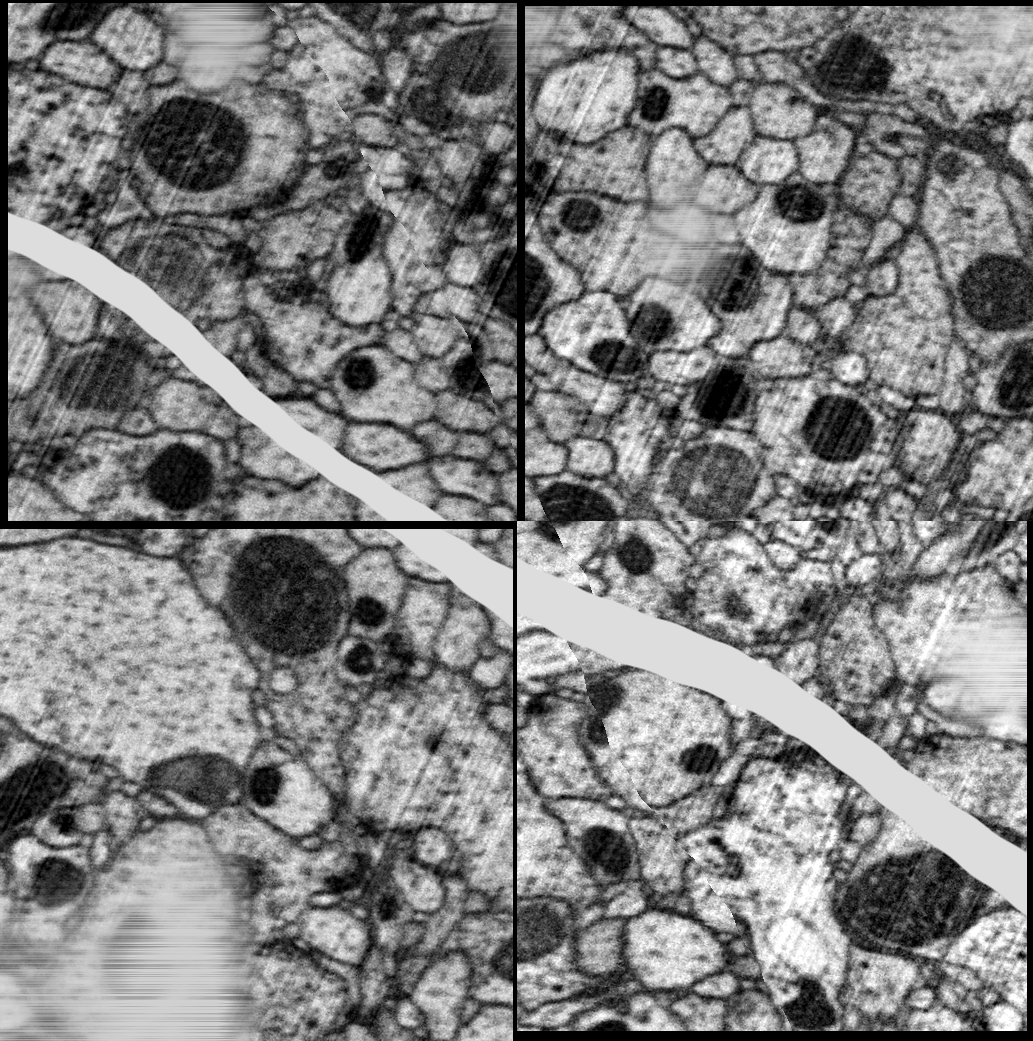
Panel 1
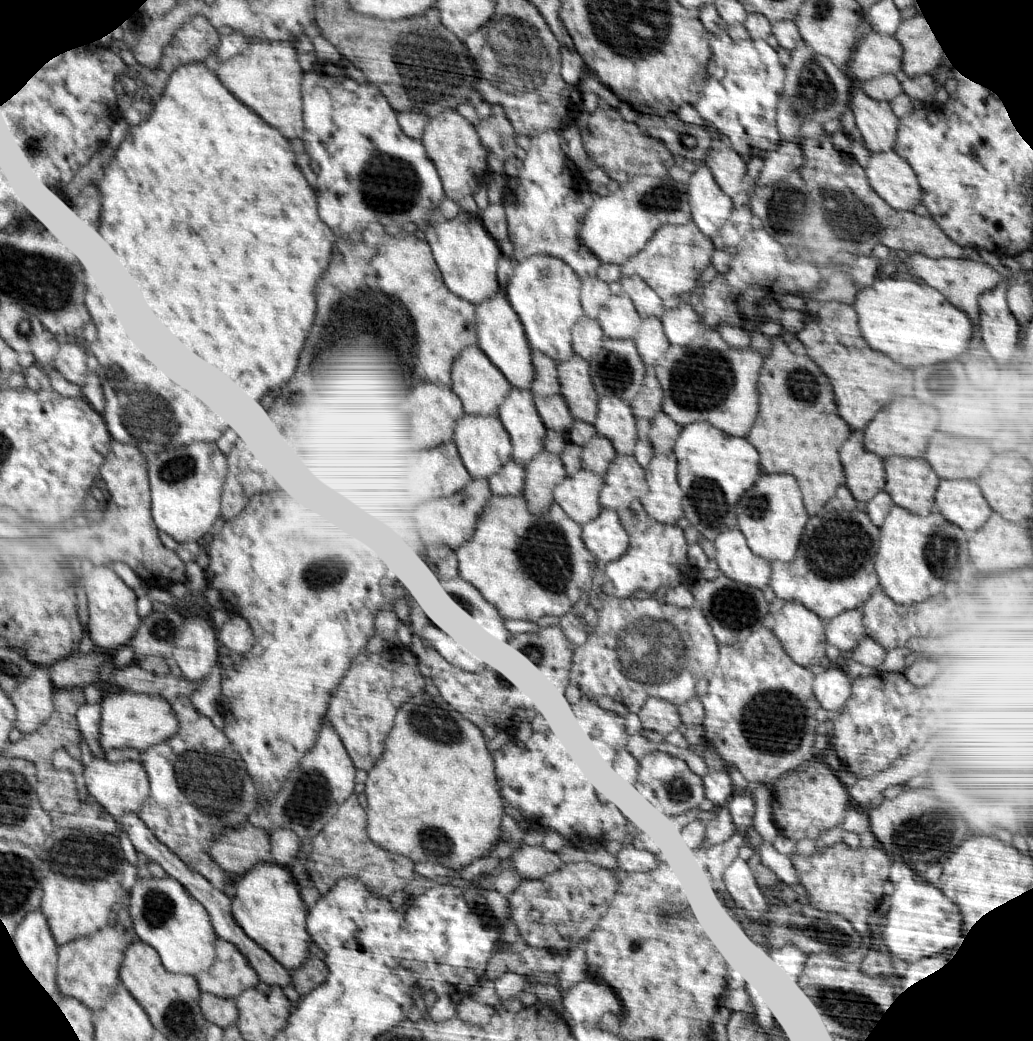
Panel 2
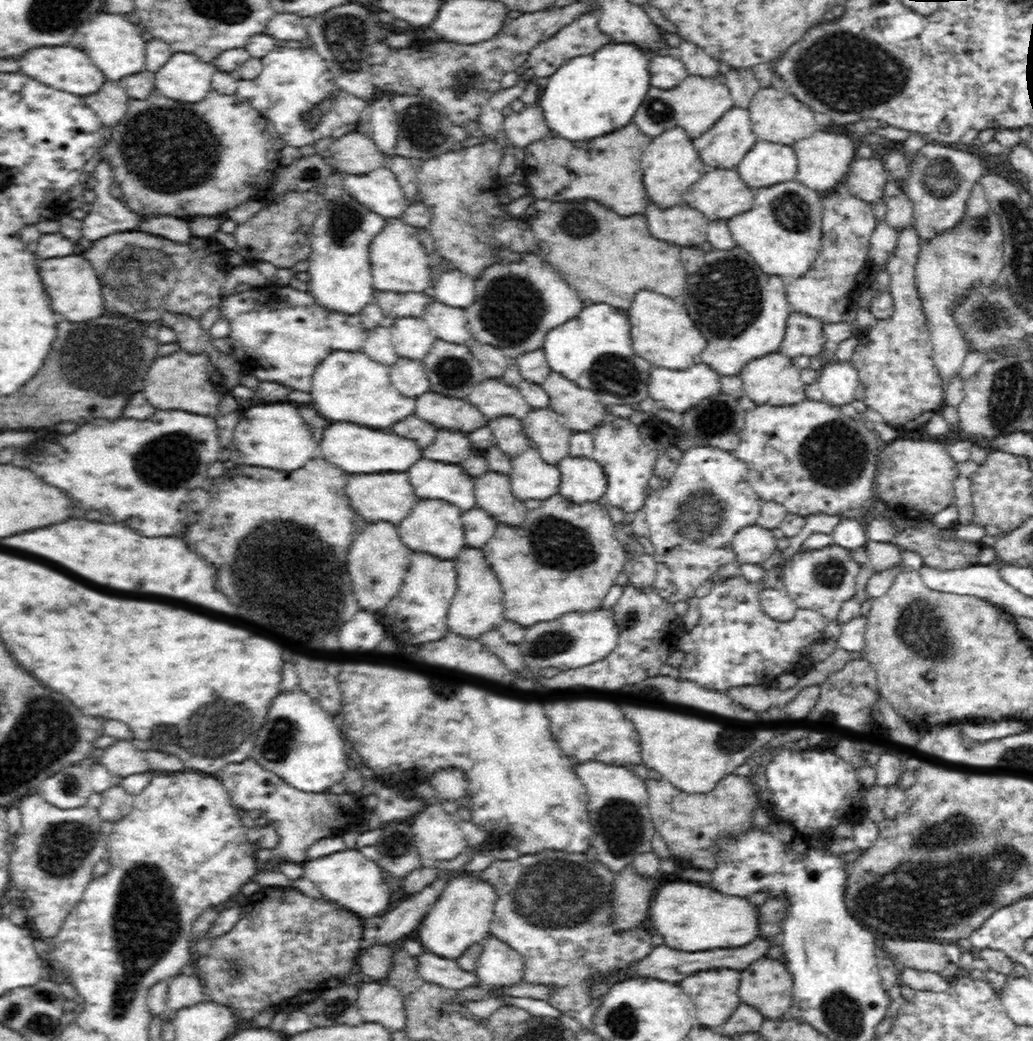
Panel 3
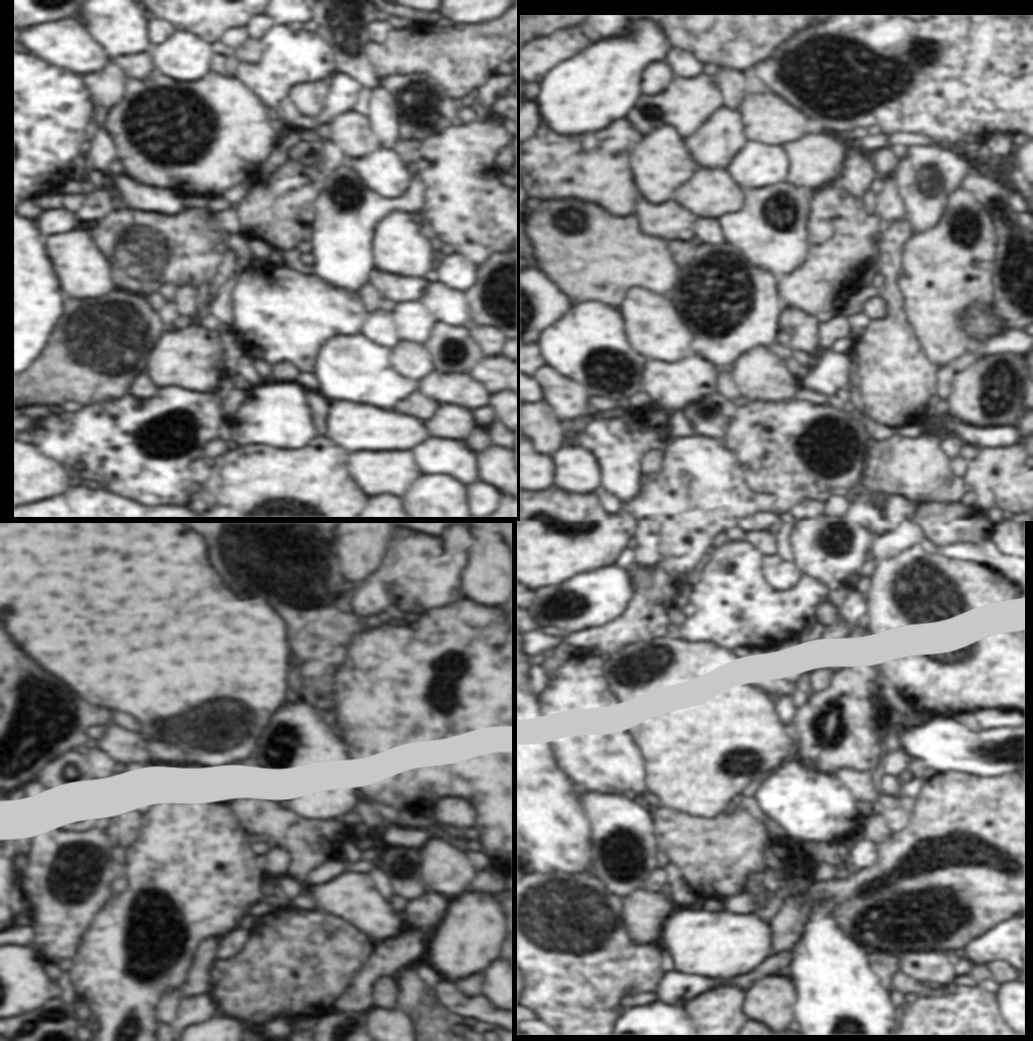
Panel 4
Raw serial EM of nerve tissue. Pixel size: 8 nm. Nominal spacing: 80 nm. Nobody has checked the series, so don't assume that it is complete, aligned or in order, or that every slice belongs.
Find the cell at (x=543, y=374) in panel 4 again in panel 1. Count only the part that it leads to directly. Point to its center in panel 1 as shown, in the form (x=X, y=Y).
(x=602, y=398)

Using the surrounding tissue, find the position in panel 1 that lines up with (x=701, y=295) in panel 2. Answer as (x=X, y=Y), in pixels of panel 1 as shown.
(x=452, y=230)

